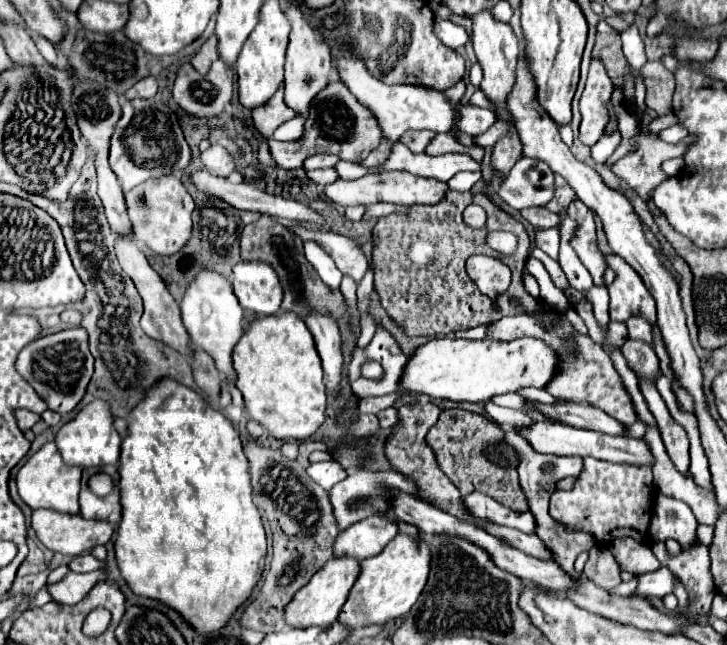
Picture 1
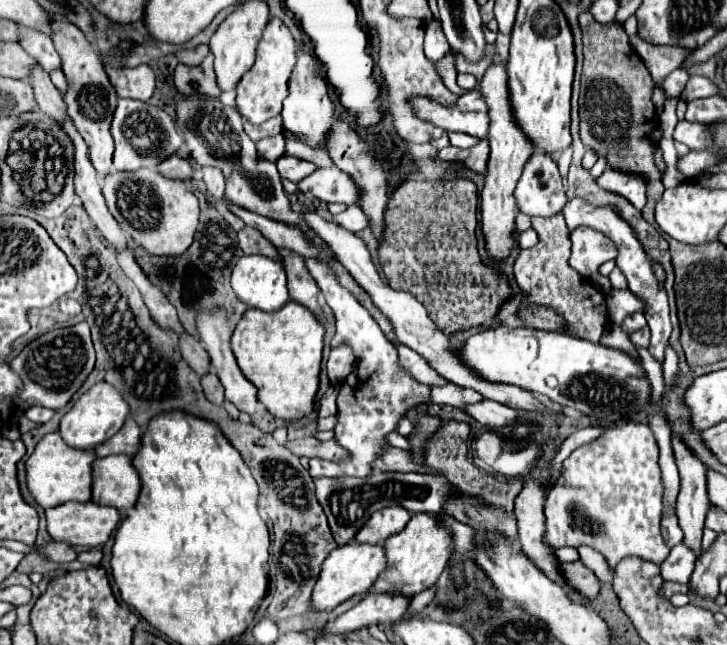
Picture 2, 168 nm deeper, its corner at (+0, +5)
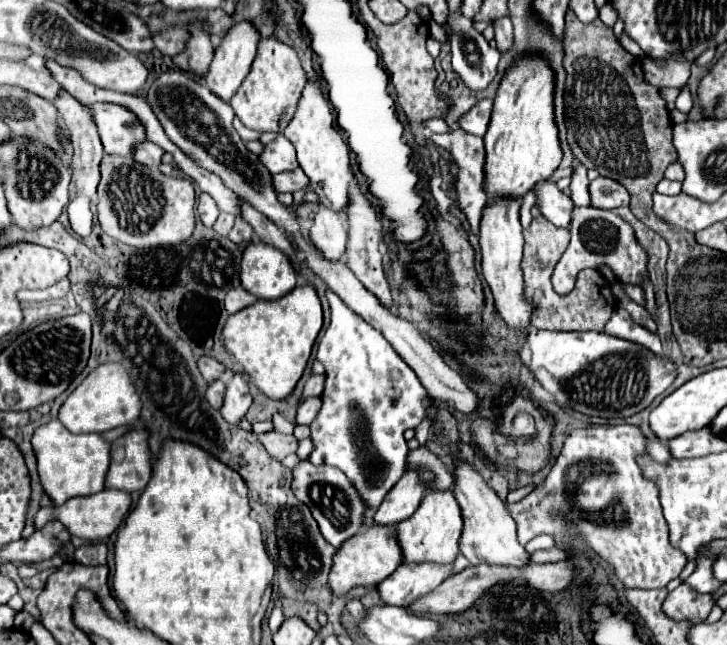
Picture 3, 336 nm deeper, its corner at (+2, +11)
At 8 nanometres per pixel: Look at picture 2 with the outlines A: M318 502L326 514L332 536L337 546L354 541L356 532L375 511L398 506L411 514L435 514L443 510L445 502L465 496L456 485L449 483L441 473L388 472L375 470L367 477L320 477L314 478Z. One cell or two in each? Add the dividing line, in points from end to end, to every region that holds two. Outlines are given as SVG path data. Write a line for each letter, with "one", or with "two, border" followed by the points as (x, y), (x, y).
A: one

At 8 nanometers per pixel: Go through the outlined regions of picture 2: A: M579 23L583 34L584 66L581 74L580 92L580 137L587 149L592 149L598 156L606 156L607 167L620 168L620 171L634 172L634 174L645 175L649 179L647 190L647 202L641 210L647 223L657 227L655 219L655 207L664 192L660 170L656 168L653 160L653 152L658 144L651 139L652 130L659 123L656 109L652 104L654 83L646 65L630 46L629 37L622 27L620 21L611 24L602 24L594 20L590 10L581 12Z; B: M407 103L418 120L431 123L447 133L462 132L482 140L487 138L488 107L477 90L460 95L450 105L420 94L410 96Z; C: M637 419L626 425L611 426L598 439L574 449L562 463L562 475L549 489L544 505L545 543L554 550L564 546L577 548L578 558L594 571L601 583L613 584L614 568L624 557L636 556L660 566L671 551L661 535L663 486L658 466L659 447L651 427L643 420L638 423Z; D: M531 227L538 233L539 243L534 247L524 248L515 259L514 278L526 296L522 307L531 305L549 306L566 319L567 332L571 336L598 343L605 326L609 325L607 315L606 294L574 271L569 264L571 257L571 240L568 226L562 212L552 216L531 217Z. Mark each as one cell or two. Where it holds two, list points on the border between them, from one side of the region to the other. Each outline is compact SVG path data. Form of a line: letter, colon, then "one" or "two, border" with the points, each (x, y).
A: one
B: one
C: two, border (576, 547), (582, 544), (591, 546), (605, 558), (605, 561), (613, 569)
D: one

